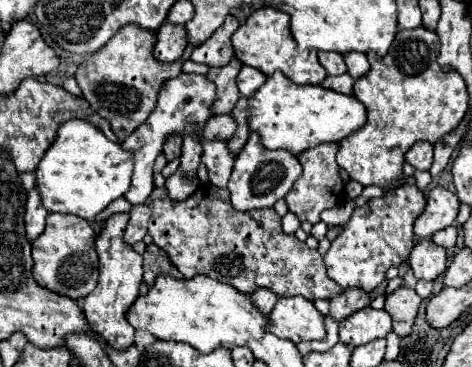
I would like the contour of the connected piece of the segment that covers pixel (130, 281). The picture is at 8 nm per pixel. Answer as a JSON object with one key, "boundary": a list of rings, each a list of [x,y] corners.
{"boundary":[[[116,213],[106,221],[106,227],[98,233],[96,251],[100,257],[100,277],[96,289],[84,297],[84,317],[92,331],[102,337],[102,341],[118,351],[126,351],[134,345],[134,327],[126,321],[126,311],[138,297],[138,287],[142,283],[142,255],[138,255],[132,247],[124,247],[122,235],[126,229],[130,215]]]}

